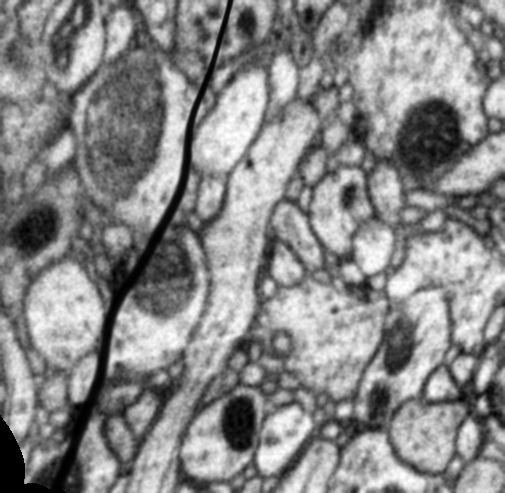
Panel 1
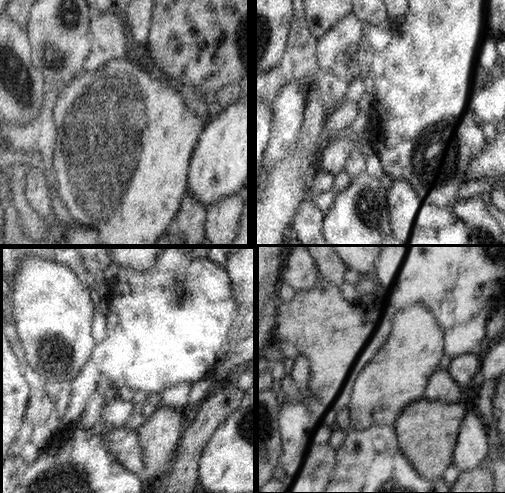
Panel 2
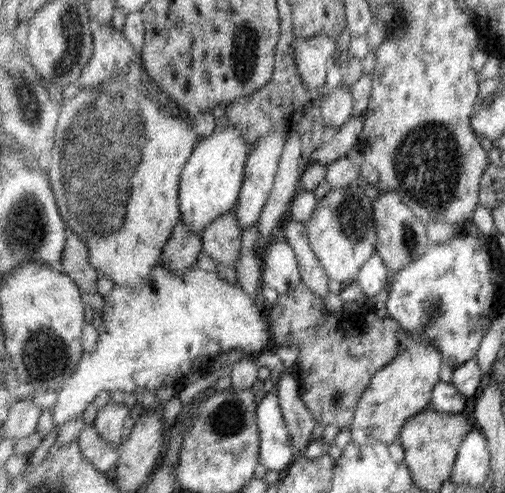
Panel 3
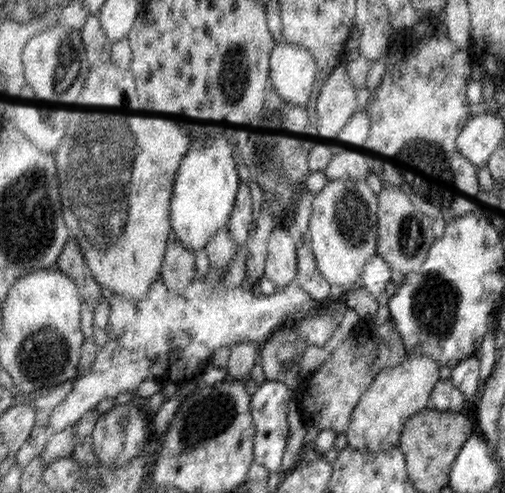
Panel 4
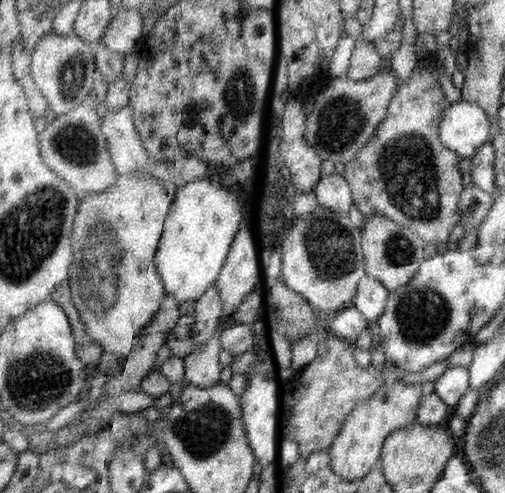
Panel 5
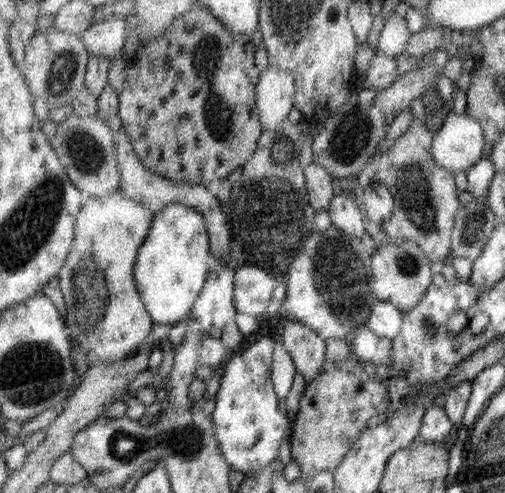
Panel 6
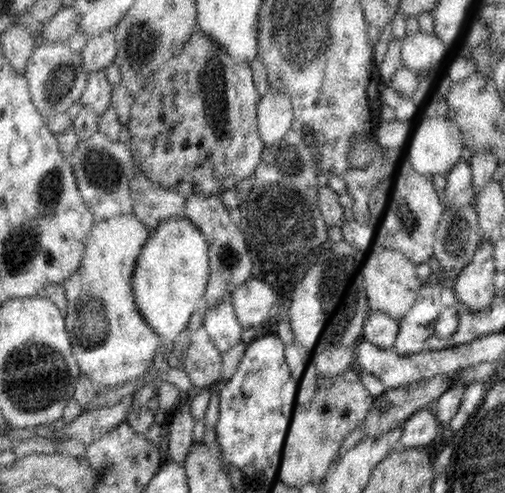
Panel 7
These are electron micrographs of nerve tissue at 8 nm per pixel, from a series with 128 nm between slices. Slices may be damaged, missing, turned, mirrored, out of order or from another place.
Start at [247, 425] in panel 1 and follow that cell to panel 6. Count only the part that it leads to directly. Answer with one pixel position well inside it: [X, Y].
[112, 450]

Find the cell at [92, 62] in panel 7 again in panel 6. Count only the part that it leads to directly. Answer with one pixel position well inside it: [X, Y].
[107, 39]

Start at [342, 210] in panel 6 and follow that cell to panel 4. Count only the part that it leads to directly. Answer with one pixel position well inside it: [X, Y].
[349, 164]

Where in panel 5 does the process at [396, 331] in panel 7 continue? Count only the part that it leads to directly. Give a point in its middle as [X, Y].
[372, 299]

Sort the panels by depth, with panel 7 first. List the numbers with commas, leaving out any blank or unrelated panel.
7, 6, 5, 4, 3, 2, 1

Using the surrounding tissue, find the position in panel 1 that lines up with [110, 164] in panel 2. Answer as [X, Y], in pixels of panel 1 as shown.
[124, 169]

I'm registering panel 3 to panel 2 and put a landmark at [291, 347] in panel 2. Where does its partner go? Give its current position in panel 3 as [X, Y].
[277, 346]

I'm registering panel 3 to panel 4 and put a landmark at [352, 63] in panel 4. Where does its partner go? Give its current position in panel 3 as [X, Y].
[354, 56]

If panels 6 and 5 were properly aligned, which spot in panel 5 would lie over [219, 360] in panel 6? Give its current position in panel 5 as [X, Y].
[231, 351]

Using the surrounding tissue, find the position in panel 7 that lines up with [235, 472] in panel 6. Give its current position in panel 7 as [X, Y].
[246, 476]

